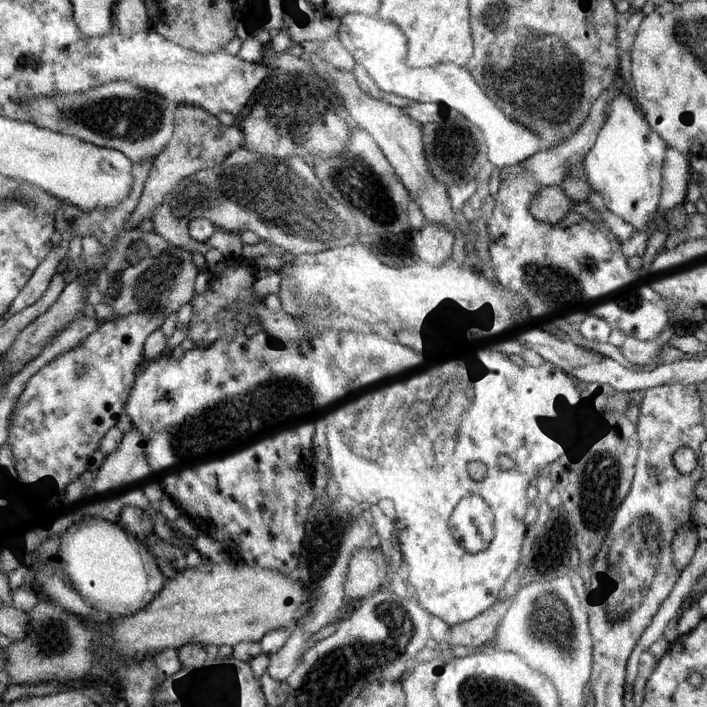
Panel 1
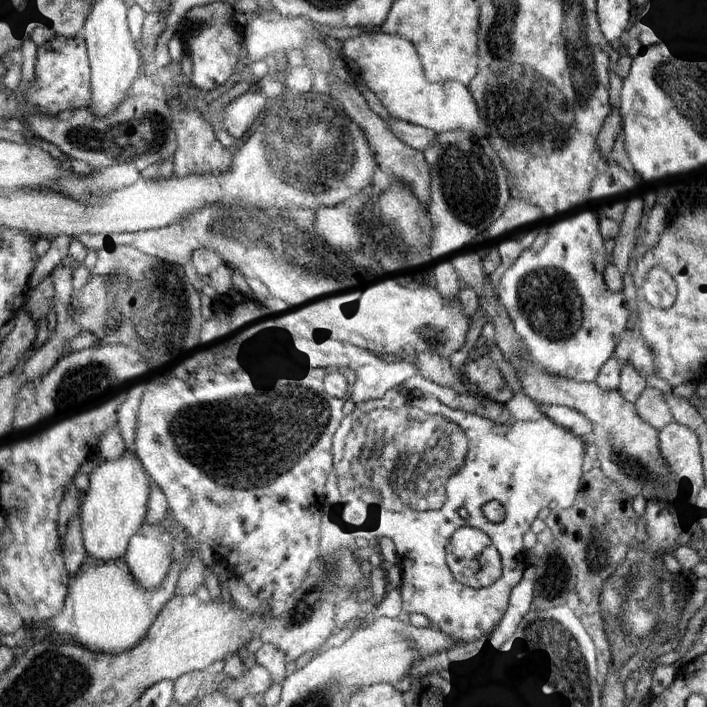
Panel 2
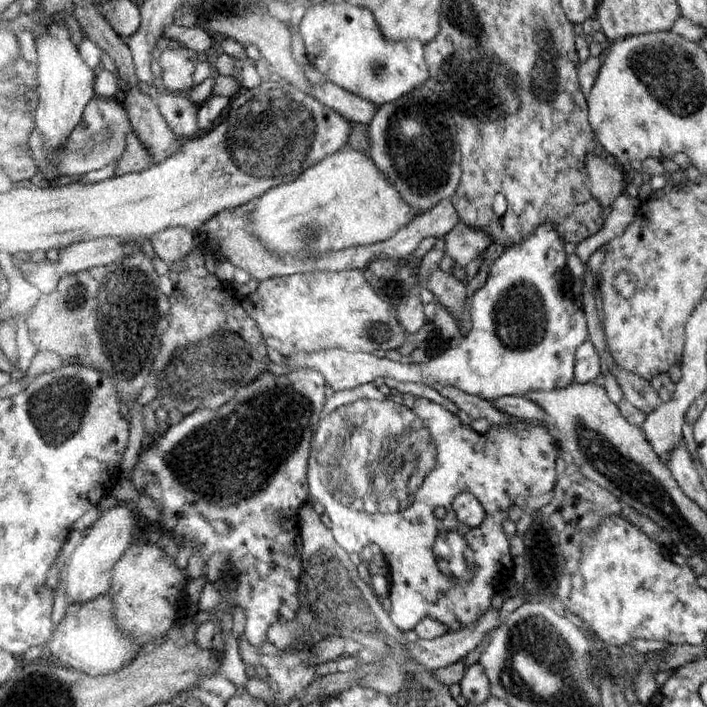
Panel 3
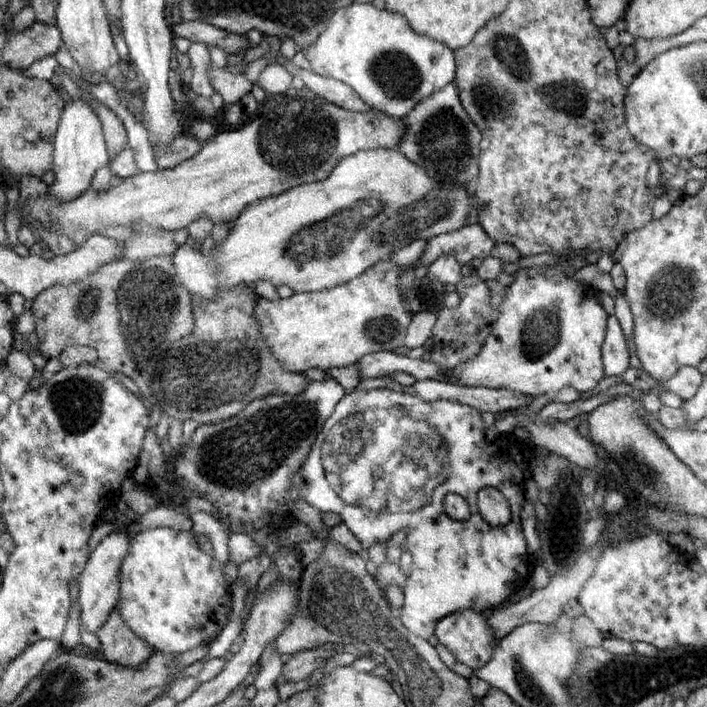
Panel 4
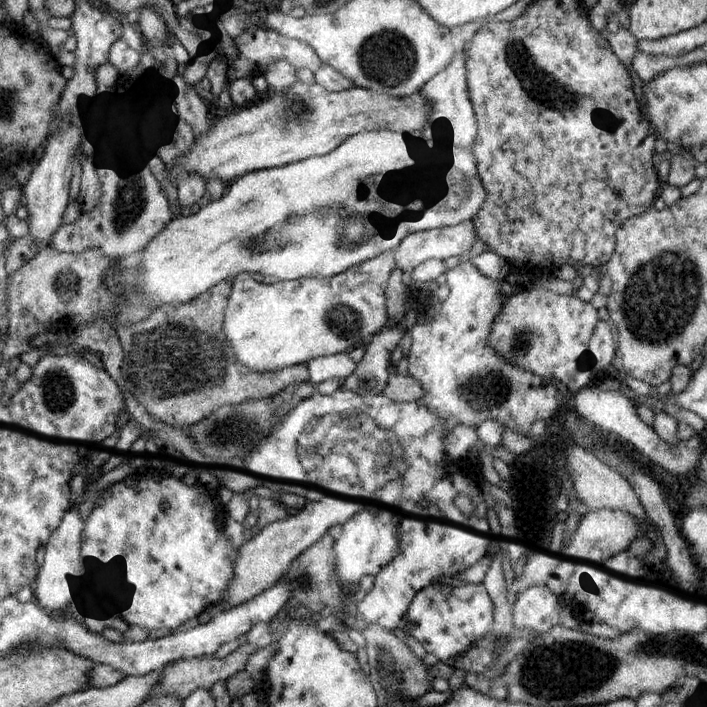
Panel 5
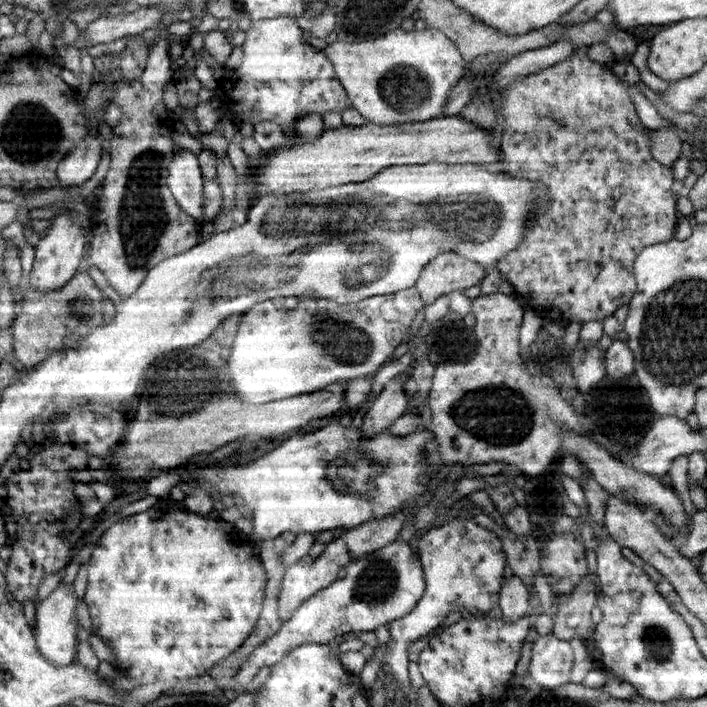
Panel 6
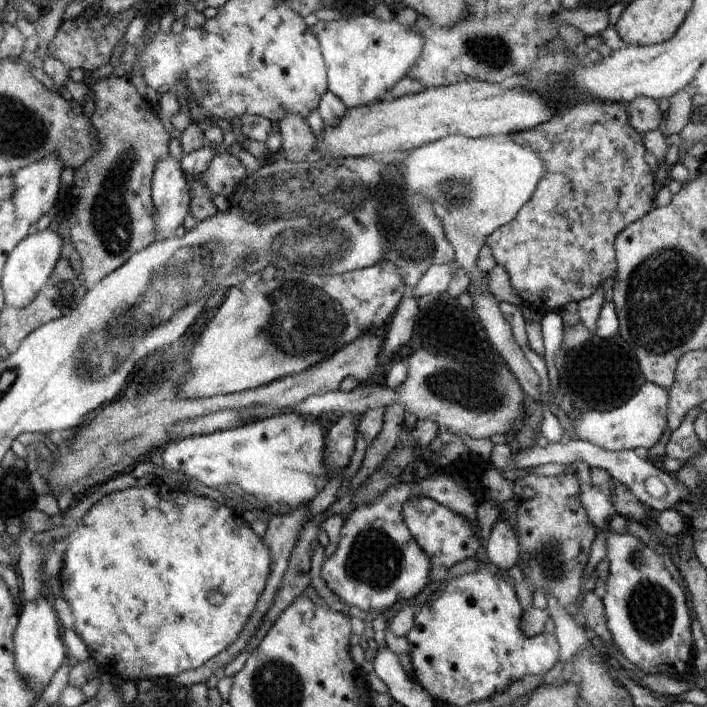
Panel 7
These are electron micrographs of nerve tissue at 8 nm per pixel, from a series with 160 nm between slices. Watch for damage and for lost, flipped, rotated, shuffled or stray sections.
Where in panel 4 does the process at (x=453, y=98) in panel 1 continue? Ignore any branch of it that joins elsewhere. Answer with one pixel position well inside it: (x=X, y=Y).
(x=392, y=68)

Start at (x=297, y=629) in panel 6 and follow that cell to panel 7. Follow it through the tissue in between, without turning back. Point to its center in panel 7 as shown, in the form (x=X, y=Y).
(x=378, y=564)

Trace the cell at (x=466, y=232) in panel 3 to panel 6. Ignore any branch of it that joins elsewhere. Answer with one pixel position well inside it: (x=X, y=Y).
(x=452, y=272)

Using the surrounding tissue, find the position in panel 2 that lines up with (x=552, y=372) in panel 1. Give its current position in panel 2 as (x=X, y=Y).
(x=558, y=427)

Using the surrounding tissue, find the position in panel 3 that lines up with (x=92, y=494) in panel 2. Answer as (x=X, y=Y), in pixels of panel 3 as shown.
(x=90, y=534)

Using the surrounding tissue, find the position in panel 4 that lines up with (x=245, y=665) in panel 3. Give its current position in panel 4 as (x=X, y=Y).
(x=259, y=664)

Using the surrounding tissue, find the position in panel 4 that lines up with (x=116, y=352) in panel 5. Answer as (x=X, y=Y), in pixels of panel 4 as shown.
(x=130, y=369)

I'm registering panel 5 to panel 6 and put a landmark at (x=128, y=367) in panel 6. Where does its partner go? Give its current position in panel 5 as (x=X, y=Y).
(x=104, y=347)

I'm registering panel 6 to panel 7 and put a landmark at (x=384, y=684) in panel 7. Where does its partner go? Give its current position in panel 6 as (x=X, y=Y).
(x=387, y=706)

